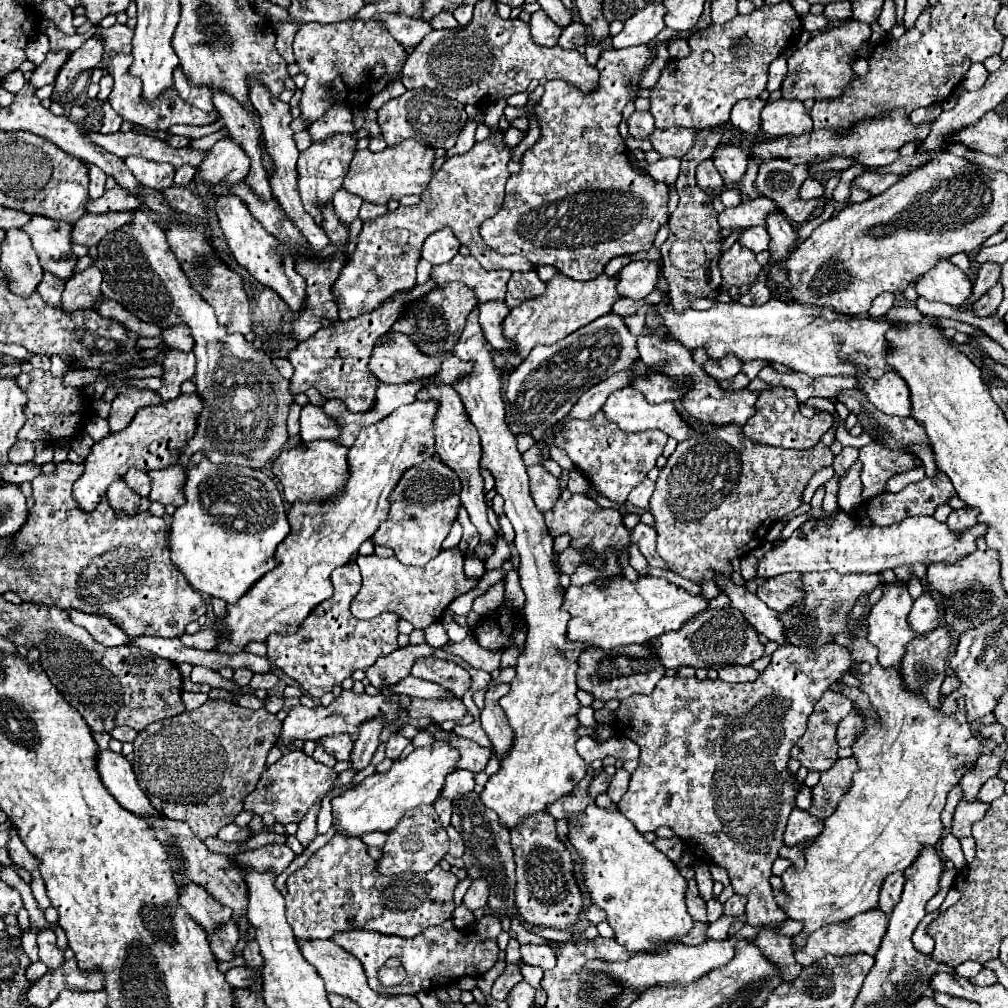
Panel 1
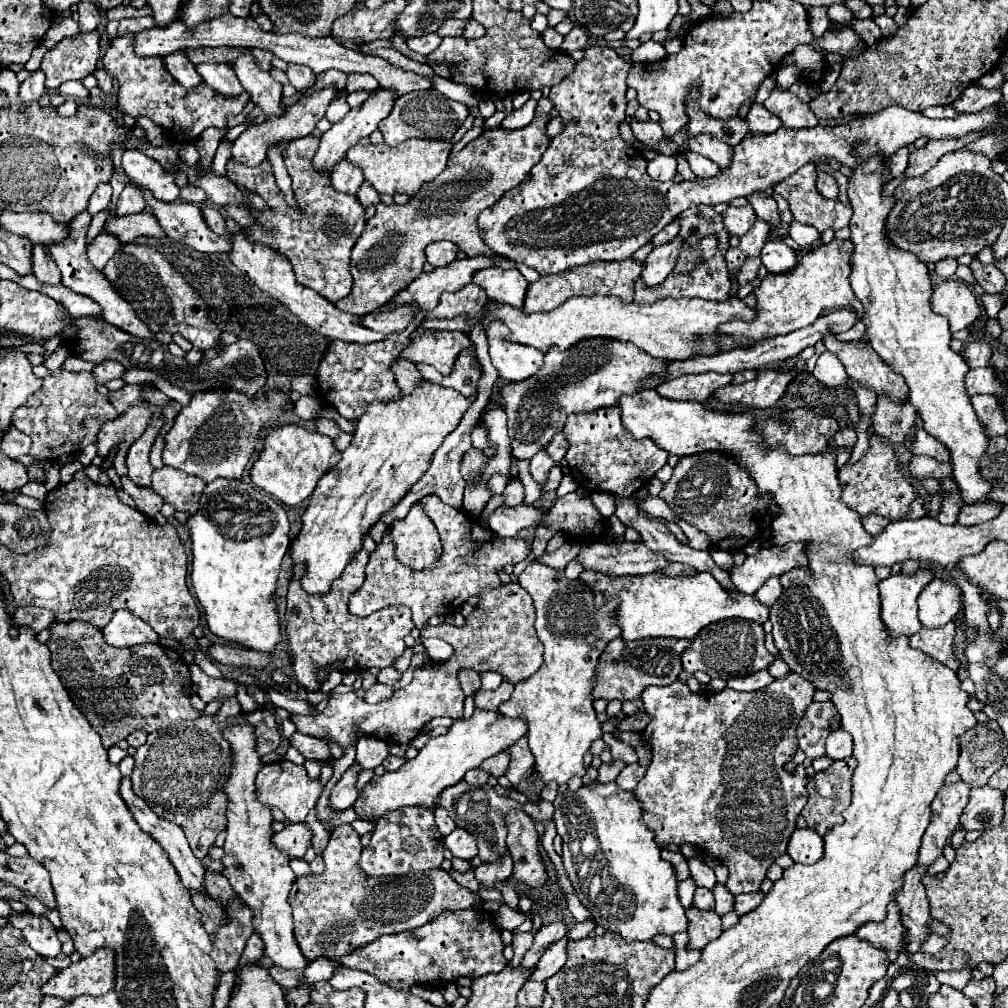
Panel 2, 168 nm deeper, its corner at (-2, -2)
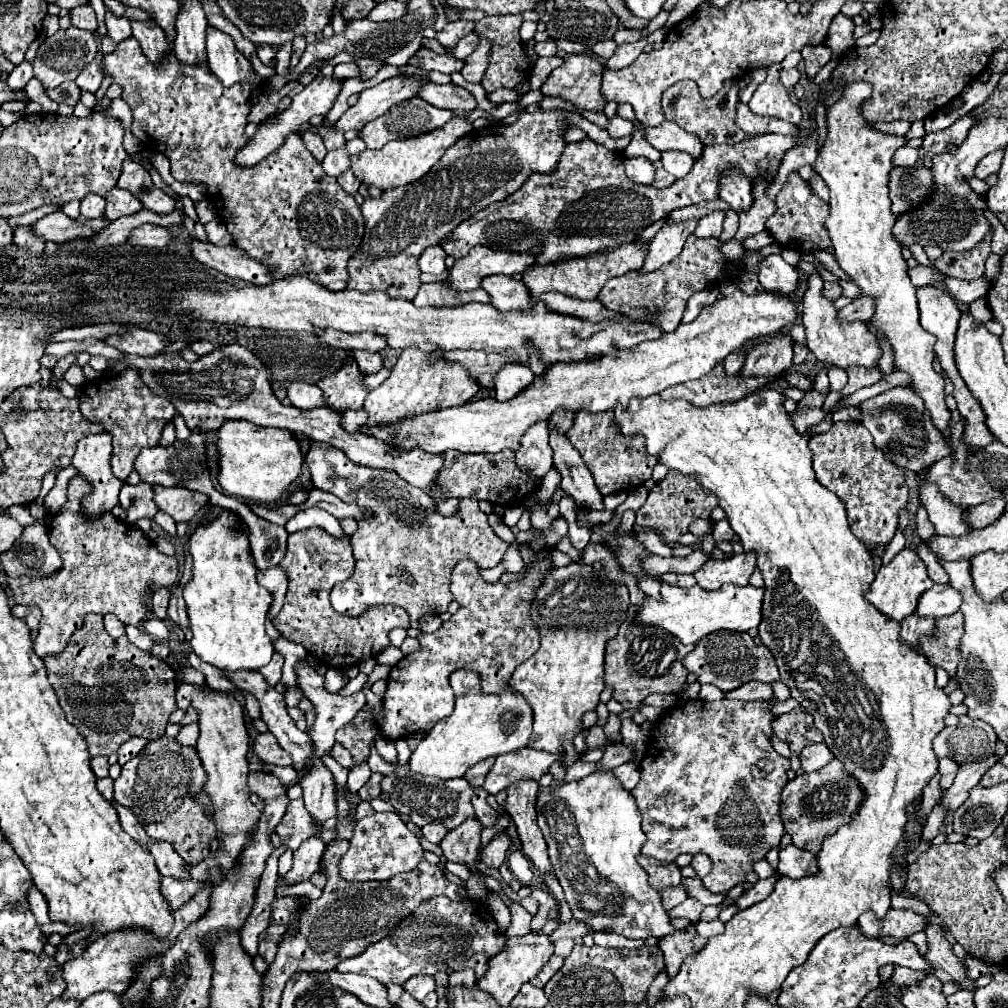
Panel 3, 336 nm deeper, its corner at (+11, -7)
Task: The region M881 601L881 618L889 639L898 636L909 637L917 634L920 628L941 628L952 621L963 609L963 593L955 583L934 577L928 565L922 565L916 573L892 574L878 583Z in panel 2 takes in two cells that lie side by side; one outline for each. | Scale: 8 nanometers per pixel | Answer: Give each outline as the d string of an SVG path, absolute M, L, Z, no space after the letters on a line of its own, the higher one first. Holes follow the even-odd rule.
M922 565L916 573L892 574L878 583L881 601L881 618L889 639L917 634L922 623L919 620L918 597L932 581L934 572Z
M933 578L922 590L917 603L922 627L941 628L963 609L963 593L950 580Z

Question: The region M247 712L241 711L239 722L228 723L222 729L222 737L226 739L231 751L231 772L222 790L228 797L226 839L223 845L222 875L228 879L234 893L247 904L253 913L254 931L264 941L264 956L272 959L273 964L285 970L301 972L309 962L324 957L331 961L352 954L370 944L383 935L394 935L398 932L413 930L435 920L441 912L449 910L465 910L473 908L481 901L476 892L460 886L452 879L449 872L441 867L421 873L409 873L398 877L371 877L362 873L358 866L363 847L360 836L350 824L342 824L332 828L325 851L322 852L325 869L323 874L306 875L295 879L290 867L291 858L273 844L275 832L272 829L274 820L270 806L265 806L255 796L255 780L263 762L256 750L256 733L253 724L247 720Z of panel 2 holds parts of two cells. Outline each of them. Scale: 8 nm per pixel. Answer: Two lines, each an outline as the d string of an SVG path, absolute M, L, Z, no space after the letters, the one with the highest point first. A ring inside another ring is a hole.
M241 711L239 722L228 723L225 729L222 729L222 737L226 739L231 751L231 772L228 780L226 780L222 790L226 797L228 797L227 810L227 825L226 825L226 839L223 845L224 858L222 858L222 875L228 879L230 887L234 893L242 899L244 904L247 904L251 913L253 913L253 927L254 931L260 934L262 941L264 941L264 956L272 959L273 964L285 970L293 970L301 972L307 968L309 963L304 958L296 939L294 938L293 914L290 904L288 904L288 893L295 882L294 871L290 867L291 858L287 852L283 852L273 844L273 837L275 832L272 829L272 821L274 820L270 806L265 806L258 801L255 796L255 780L258 771L262 769L263 762L256 750L256 733L253 724L247 720L247 712Z
M350 824L332 828L325 851L322 852L325 865L323 874L310 873L295 879L288 893L288 904L293 914L294 938L300 952L309 962L314 962L320 957L339 962L340 958L352 954L354 950L363 948L383 935L394 935L419 928L435 920L443 911L473 908L472 906L476 906L481 901L478 893L460 886L450 877L449 872L442 870L441 867L398 877L366 876L358 866L360 853L363 850L360 838Z

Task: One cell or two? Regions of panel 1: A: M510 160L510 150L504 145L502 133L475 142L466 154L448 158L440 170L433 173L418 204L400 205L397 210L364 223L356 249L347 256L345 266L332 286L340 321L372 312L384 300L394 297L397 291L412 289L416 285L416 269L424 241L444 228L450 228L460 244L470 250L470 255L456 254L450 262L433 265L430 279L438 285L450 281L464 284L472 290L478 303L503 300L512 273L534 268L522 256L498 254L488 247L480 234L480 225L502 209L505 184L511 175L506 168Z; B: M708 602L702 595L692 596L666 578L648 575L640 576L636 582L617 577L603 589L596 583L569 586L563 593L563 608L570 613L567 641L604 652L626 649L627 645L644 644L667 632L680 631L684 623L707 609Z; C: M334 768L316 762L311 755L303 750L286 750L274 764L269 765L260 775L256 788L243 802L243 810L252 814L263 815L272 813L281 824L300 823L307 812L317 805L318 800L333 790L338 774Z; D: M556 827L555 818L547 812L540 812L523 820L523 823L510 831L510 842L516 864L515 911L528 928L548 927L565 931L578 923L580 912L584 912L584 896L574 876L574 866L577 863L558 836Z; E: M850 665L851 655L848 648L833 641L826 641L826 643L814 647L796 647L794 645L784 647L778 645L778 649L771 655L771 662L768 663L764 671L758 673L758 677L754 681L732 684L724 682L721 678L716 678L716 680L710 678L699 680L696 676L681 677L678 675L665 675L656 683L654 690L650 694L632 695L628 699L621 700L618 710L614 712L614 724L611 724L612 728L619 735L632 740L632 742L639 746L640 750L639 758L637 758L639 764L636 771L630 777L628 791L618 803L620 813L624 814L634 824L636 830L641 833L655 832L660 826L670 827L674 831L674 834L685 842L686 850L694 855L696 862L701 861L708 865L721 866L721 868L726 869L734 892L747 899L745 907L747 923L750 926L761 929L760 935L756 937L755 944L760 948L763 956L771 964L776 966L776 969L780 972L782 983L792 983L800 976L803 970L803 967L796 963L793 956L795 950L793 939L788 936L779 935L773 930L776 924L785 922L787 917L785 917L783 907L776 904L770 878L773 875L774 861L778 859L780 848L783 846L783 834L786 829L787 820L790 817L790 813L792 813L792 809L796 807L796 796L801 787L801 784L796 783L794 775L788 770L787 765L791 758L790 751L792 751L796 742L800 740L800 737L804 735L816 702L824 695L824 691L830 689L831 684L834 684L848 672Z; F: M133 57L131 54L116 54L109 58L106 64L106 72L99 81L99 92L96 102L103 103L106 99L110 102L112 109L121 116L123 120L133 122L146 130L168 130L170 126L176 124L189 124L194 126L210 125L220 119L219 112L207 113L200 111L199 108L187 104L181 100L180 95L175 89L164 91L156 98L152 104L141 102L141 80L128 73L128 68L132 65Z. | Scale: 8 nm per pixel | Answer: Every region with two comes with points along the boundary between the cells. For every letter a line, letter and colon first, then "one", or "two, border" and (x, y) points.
A: two, border (469, 255), (488, 270), (508, 269), (512, 272)
B: one
C: one
D: one
E: one
F: two, border (106, 72), (112, 79), (112, 87), (107, 99)

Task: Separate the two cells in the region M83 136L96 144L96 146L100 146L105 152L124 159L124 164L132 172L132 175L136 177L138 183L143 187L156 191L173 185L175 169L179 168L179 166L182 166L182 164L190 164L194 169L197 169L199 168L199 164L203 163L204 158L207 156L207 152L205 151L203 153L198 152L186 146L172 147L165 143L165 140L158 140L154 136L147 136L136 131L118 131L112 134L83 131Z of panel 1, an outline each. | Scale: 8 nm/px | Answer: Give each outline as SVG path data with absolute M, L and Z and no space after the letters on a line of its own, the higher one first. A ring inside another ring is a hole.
M83 131L83 136L91 142L100 146L105 152L113 154L121 159L128 156L139 156L158 163L167 162L173 169L179 168L182 164L190 164L194 169L199 168L203 163L207 152L198 152L186 146L169 146L165 140L158 140L154 136L128 131L102 134L100 132Z
M128 156L124 164L143 187L159 191L174 183L175 169L167 162L158 163L144 157Z

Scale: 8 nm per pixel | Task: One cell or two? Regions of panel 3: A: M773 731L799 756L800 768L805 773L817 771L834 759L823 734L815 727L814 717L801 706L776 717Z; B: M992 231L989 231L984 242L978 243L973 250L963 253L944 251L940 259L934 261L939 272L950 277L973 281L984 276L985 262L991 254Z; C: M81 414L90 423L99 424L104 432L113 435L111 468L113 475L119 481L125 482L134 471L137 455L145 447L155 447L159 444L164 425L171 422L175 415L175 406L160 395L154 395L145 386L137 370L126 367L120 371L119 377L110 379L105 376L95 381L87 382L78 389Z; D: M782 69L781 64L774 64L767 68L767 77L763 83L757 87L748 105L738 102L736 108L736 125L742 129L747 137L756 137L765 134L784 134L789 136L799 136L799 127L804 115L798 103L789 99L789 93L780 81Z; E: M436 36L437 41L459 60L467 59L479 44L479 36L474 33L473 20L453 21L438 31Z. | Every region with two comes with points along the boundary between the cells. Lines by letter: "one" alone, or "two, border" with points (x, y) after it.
A: two, border (823, 742), (811, 742), (798, 755)
B: one
C: one
D: two, border (748, 105), (755, 114), (781, 118), (798, 126)
E: two, border (473, 32), (468, 32), (450, 52)

